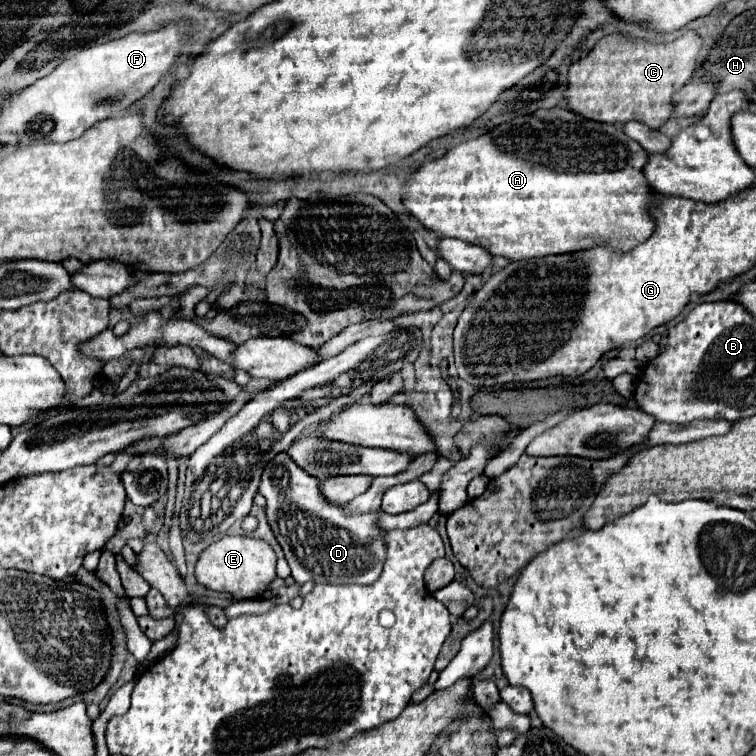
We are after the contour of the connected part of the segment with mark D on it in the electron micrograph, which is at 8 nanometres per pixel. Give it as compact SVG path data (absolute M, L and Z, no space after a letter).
M286 452L276 454L264 468L258 492L266 498L266 514L268 522L274 530L276 540L280 542L284 556L292 568L292 578L298 584L314 582L314 584L372 584L378 580L384 564L384 544L380 534L384 534L376 526L378 512L348 516L342 512L342 506L326 502L318 492L318 480L306 474Z

